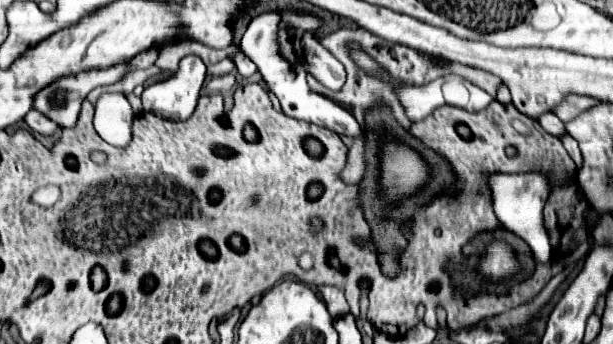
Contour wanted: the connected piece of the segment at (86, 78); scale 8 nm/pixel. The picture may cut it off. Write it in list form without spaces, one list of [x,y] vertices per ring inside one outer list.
[[[115,65],[103,71],[85,71],[79,75],[63,77],[37,93],[33,109],[53,119],[59,127],[73,127],[87,93],[105,83],[117,83],[127,65]]]

